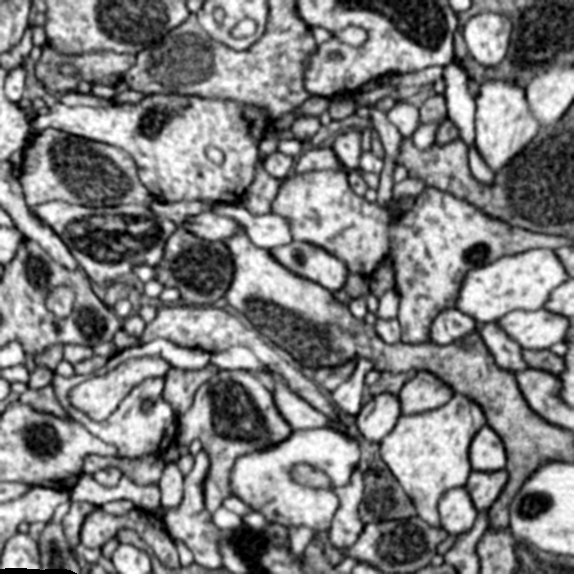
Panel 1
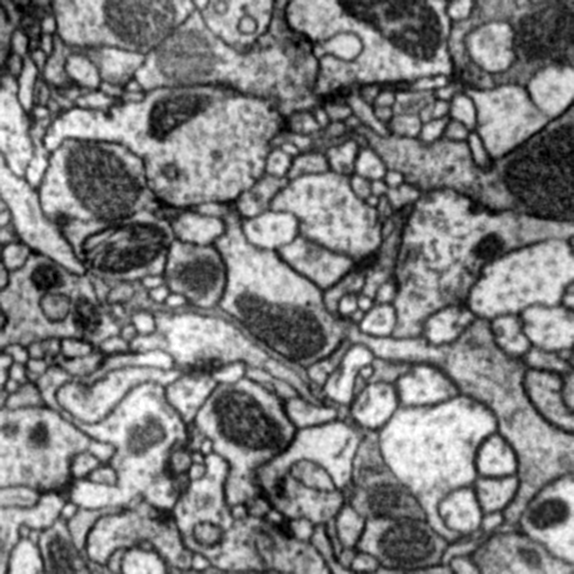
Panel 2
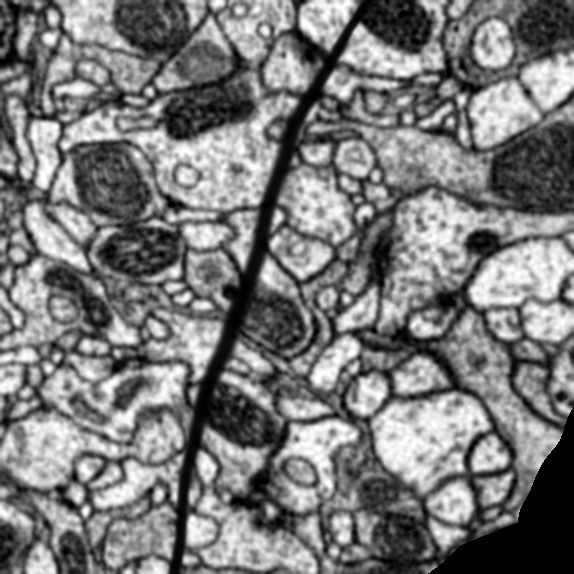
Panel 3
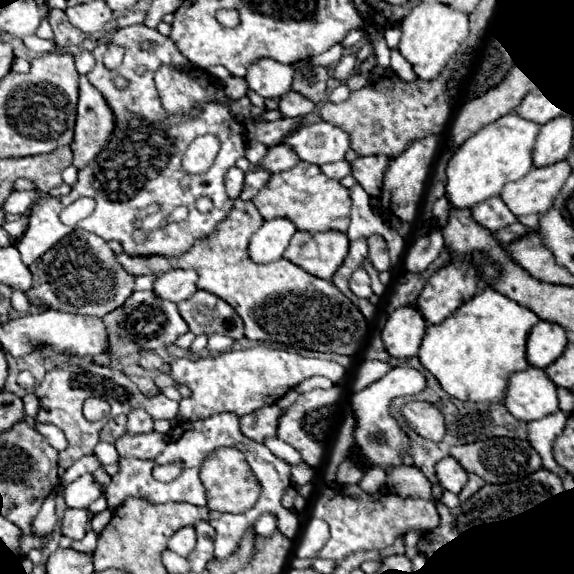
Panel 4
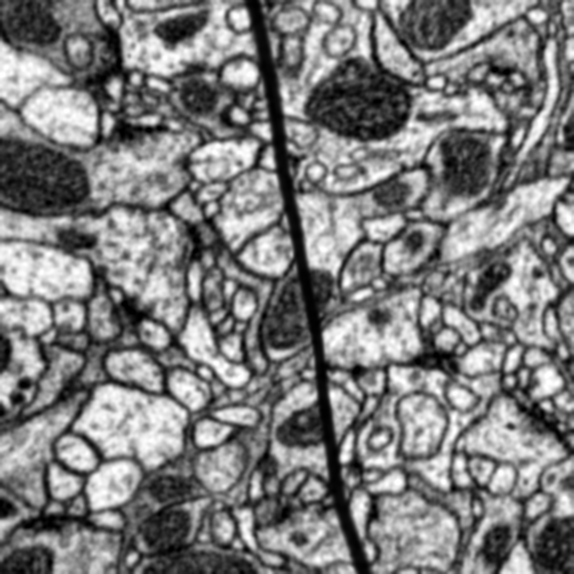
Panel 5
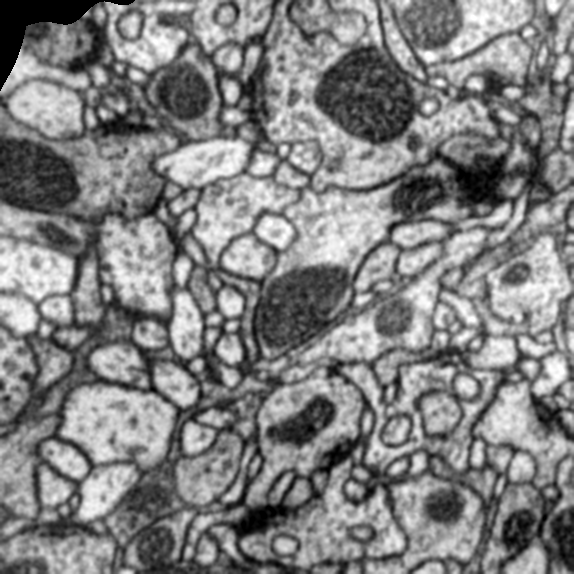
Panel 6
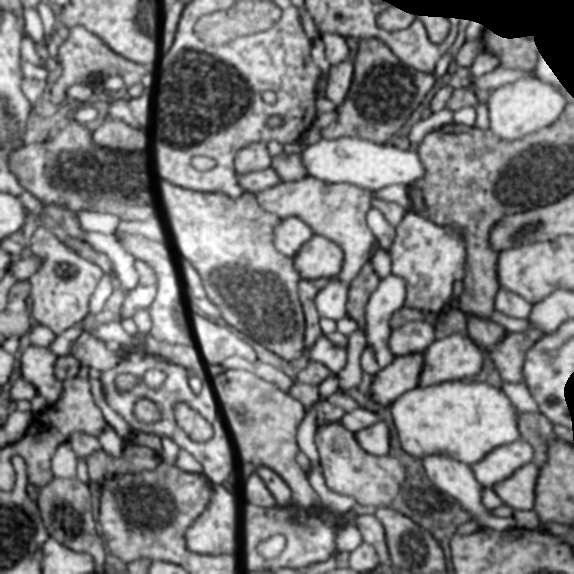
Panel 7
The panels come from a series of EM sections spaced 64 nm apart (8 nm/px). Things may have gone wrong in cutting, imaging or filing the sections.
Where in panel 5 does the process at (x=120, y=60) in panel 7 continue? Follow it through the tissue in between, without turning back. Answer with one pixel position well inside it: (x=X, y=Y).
(x=515, y=46)

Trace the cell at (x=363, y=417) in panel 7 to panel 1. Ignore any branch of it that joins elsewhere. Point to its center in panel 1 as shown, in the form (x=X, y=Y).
(x=301, y=416)

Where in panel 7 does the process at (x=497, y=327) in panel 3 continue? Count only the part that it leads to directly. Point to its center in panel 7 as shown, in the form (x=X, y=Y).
(x=511, y=305)

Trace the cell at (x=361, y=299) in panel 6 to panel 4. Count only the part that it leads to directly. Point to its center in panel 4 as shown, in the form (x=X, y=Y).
(x=219, y=344)

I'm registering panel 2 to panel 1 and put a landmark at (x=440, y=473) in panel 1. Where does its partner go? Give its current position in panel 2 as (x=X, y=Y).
(x=441, y=474)

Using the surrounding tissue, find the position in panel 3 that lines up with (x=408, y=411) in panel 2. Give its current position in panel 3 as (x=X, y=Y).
(x=396, y=407)

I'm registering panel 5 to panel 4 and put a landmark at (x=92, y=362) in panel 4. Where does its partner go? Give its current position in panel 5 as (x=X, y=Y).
(x=482, y=259)

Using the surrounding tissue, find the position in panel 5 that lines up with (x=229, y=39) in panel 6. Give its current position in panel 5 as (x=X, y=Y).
(x=244, y=43)

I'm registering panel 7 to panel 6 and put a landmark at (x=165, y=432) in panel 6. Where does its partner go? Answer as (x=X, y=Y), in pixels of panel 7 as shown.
(x=400, y=433)

